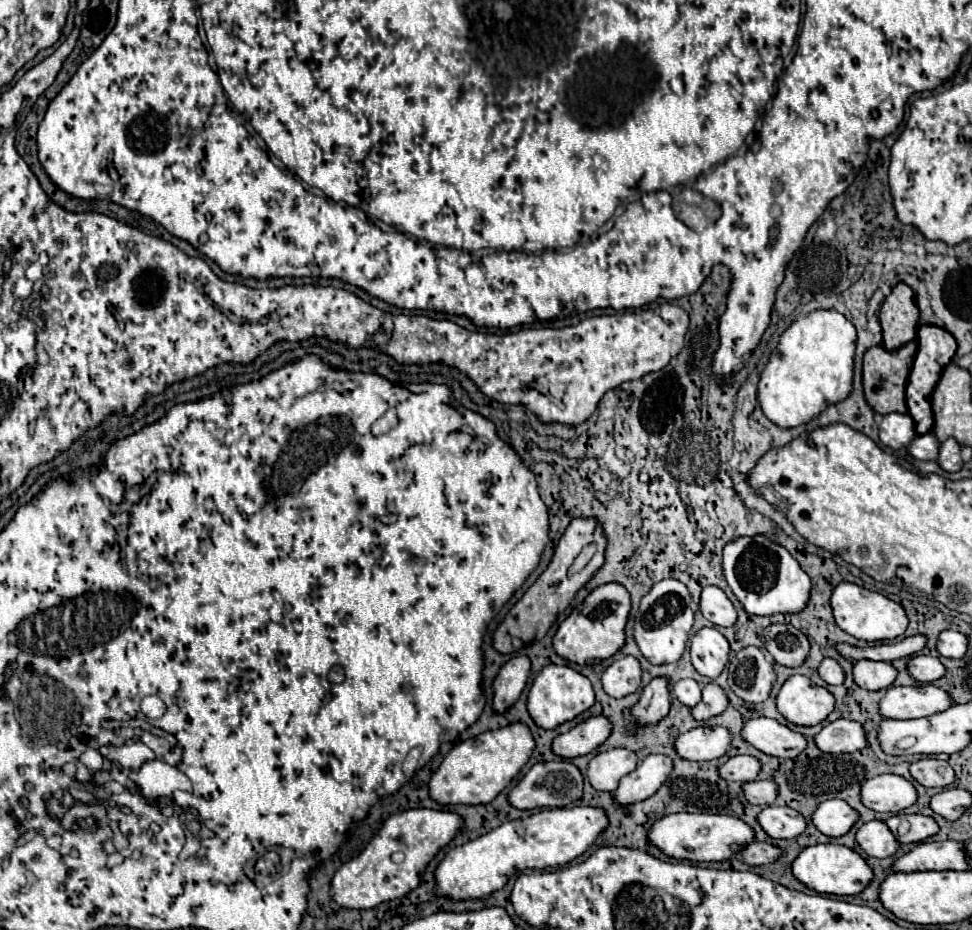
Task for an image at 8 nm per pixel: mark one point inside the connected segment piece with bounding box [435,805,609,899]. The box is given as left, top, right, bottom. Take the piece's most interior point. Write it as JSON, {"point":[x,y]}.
{"point":[552,838]}

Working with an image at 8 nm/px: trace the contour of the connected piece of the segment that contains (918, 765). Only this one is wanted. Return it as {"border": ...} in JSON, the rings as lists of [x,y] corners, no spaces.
{"border":[[[919,759],[911,765],[911,775],[925,787],[947,787],[955,781],[955,771],[941,759]]]}

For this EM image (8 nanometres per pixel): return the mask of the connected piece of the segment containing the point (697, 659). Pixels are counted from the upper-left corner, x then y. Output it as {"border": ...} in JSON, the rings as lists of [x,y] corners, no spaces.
{"border":[[[703,627],[691,639],[691,663],[693,667],[715,679],[729,661],[729,641],[715,627]]]}

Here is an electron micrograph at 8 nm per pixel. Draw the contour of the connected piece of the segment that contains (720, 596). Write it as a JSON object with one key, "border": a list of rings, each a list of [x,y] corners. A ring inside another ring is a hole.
{"border":[[[705,587],[701,593],[701,613],[705,619],[709,619],[713,625],[731,627],[737,621],[737,611],[731,603],[731,599],[725,595],[719,587]]]}

